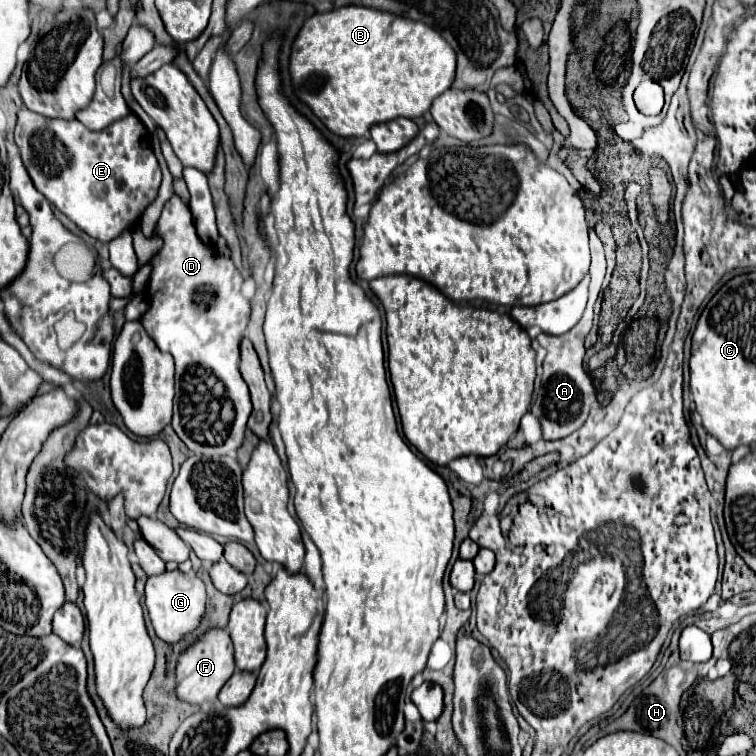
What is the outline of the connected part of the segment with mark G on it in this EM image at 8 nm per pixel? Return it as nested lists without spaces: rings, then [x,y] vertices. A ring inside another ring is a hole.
[[[166,571],[156,577],[148,577],[146,589],[144,589],[144,603],[148,607],[148,617],[152,621],[152,627],[156,631],[156,637],[160,637],[164,643],[178,643],[182,641],[188,633],[194,633],[202,617],[206,613],[206,589],[200,577],[192,577],[186,573],[176,571]]]

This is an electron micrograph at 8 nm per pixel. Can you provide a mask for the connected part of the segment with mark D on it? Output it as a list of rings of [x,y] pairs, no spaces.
[[[174,195],[162,209],[156,225],[158,235],[164,239],[164,247],[152,259],[152,277],[148,283],[150,309],[142,315],[142,325],[146,333],[156,341],[158,349],[170,353],[176,361],[176,407],[172,417],[172,427],[184,445],[202,457],[234,455],[242,441],[248,417],[252,413],[252,403],[248,387],[238,371],[240,363],[240,339],[244,337],[246,317],[250,313],[250,301],[242,295],[244,277],[234,267],[232,259],[216,255],[212,247],[204,245],[196,233],[190,209]]]

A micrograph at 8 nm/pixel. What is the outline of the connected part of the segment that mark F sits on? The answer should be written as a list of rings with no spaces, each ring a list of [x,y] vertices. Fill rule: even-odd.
[[[212,629],[194,647],[180,655],[176,667],[176,693],[180,699],[192,705],[202,705],[204,701],[218,697],[218,691],[230,679],[234,669],[236,665],[230,635],[224,629]]]

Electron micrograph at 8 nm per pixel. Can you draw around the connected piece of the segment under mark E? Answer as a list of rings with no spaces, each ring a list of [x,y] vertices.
[[[22,107],[14,137],[34,187],[102,243],[132,227],[158,195],[162,171],[150,145],[150,133],[134,113],[114,121],[108,129],[90,131],[76,119],[48,119]]]

